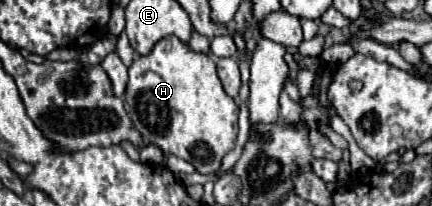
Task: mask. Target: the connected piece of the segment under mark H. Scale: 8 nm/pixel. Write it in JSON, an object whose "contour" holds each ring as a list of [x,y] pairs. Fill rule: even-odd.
{"contour":[[[177,36],[161,38],[149,54],[137,56],[133,60],[133,64],[129,66],[129,80],[125,88],[125,110],[131,116],[133,126],[147,142],[159,146],[165,154],[175,154],[177,158],[191,162],[199,174],[217,172],[221,166],[221,158],[233,148],[237,138],[239,106],[221,88],[215,60],[205,52],[191,50]]]}

